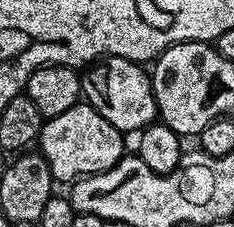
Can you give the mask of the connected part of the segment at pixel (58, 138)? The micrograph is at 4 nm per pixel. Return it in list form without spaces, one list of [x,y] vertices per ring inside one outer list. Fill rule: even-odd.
[[[81,101],[73,105],[73,109],[65,109],[65,113],[44,122],[37,140],[37,151],[45,157],[52,180],[56,184],[70,185],[76,179],[113,169],[113,165],[117,165],[117,161],[121,161],[125,154],[123,135],[124,132],[109,125],[109,121],[105,121],[97,109]]]

